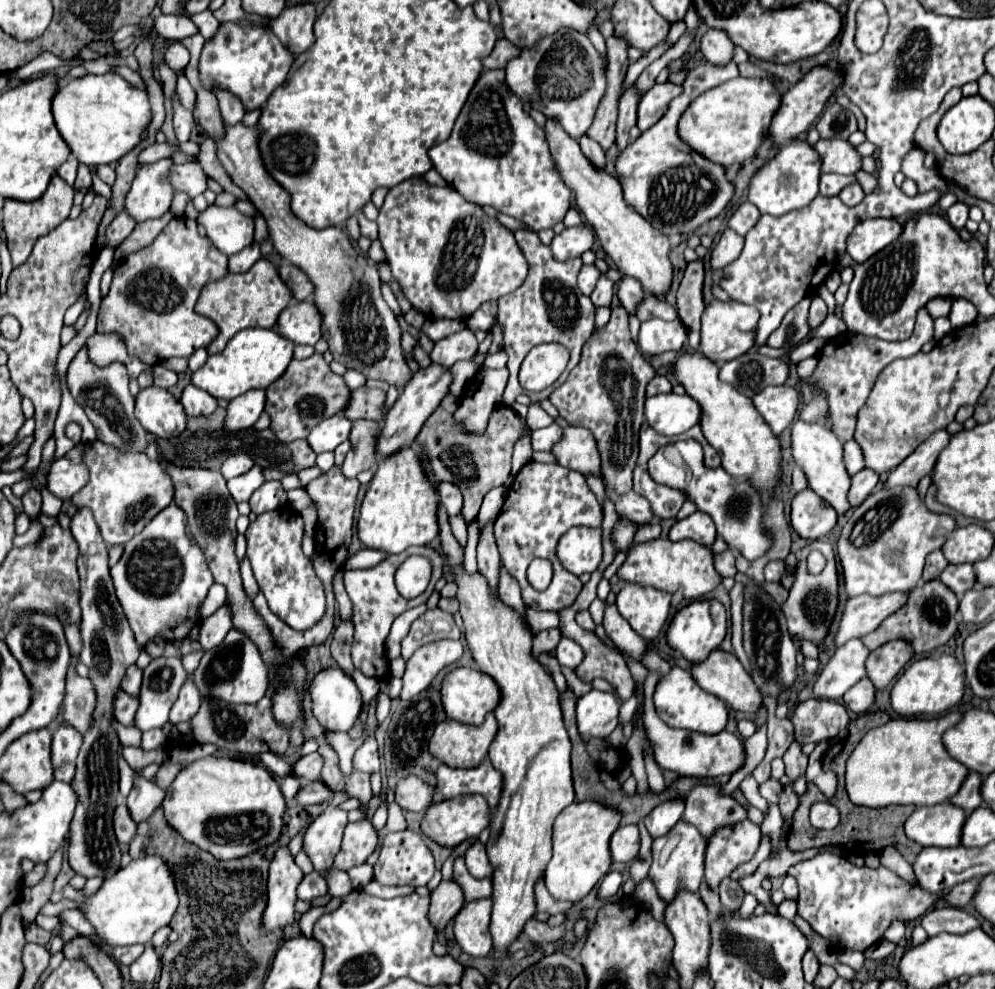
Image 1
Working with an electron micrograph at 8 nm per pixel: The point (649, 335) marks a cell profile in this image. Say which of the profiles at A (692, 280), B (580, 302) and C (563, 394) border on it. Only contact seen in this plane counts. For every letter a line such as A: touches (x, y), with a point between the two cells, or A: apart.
A: touches (683, 324)
B: apart
C: touches (639, 350)

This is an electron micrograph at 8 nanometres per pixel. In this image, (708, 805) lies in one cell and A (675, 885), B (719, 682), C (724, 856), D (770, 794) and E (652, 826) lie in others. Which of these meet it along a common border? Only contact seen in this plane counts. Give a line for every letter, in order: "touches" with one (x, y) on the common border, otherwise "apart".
A: touches (696, 828)
B: apart
C: touches (725, 827)
D: apart
E: touches (684, 808)

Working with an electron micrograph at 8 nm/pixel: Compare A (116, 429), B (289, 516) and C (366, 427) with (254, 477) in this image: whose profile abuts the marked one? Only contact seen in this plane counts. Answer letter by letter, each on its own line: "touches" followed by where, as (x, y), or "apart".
A: apart
B: apart
C: apart

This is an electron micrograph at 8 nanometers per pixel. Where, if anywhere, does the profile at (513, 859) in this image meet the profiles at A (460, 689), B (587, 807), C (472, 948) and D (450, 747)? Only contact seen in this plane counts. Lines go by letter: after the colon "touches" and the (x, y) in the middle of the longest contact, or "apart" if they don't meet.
A: touches (495, 681)
B: touches (551, 838)
C: touches (489, 924)
D: touches (495, 734)

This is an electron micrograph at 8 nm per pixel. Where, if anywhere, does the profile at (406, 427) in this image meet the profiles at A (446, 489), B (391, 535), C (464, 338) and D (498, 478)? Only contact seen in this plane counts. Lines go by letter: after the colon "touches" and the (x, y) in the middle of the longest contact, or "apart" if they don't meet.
A: apart
B: touches (396, 451)
C: touches (439, 365)
D: touches (427, 418)

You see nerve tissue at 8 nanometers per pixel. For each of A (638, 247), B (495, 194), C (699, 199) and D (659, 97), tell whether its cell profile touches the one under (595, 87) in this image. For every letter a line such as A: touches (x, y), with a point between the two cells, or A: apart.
A: touches (561, 127)
B: touches (509, 87)
C: apart
D: apart

